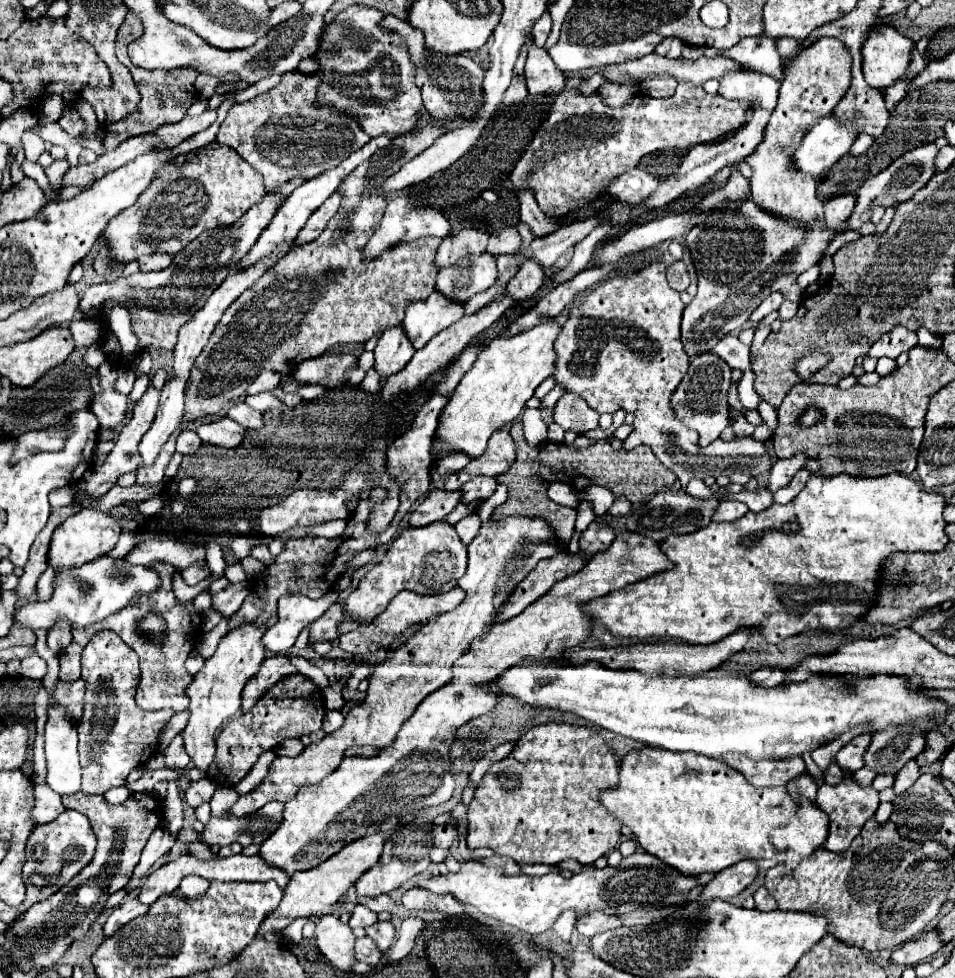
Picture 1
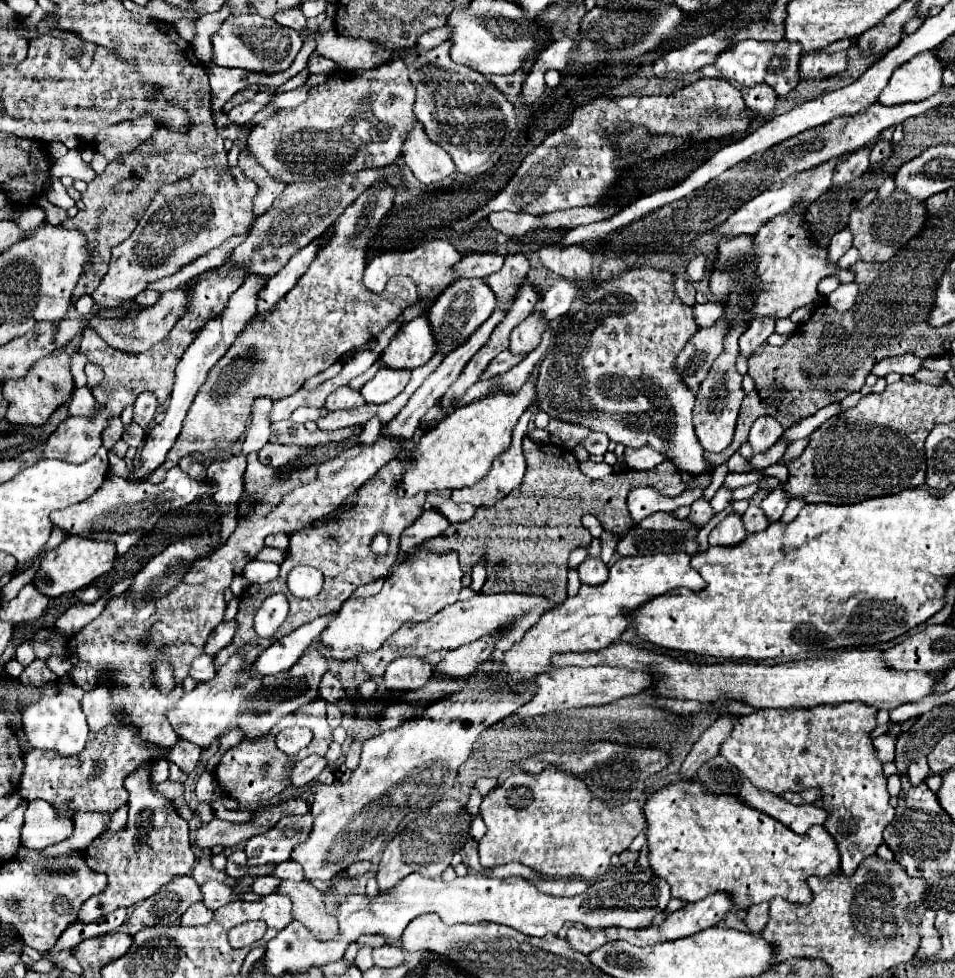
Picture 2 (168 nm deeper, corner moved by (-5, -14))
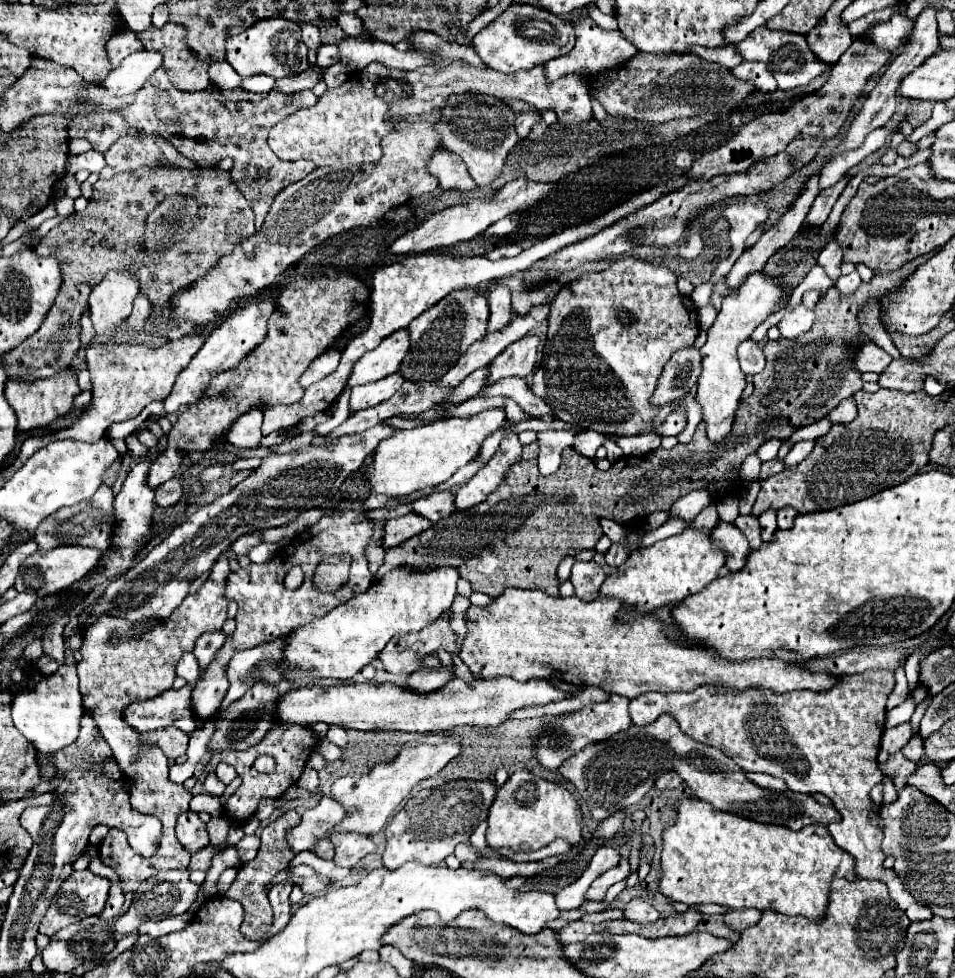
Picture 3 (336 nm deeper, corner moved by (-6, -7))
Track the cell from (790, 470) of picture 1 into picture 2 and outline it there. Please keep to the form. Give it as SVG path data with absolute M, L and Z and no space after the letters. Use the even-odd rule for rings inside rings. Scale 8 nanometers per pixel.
M777 486L777 488L775 488L771 494L767 494L767 498L761 502L761 510L763 510L765 518L769 518L769 522L773 524L773 522L779 522L783 510L785 510L785 506L787 506L787 502L789 502L787 494L783 492L781 486Z

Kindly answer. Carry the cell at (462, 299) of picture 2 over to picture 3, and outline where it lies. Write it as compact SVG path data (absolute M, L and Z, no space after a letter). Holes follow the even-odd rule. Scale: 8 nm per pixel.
M466 287L460 291L452 291L442 299L442 303L436 303L430 307L430 311L424 311L414 323L408 325L410 331L410 353L402 361L400 373L408 381L418 379L440 379L450 371L450 367L456 363L456 359L478 339L486 335L488 327L488 299L478 287Z

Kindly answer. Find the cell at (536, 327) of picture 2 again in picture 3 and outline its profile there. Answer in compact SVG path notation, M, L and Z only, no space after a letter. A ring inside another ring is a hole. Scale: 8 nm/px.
M526 335L520 341L514 341L494 363L490 363L490 379L488 383L494 383L502 377L528 377L534 371L536 363L536 349L540 339L536 335Z

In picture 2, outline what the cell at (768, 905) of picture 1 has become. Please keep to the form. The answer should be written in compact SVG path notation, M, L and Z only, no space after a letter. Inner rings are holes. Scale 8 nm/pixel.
M761 902L755 906L747 908L747 918L745 918L745 926L749 928L749 932L761 932L769 920L769 904Z

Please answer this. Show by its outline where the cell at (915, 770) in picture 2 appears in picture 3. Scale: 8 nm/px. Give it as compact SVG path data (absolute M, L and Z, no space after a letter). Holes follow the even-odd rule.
M914 735L910 739L910 743L906 743L906 747L902 747L902 753L904 753L906 759L918 763L922 759L922 755L924 755L924 741L922 741L922 737Z

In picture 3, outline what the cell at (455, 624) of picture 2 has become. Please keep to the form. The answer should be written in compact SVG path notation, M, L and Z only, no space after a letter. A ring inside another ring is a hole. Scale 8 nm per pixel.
M508 587L498 597L492 599L490 605L478 607L470 605L464 615L466 623L466 635L464 643L456 645L456 633L450 627L452 621L452 609L444 611L438 619L434 619L430 625L426 625L420 633L410 635L396 635L390 639L390 643L378 653L378 661L384 665L390 673L414 673L418 671L418 659L422 655L428 655L438 649L446 649L450 655L460 655L460 659L468 665L468 669L474 675L480 677L496 677L496 675L508 675L518 681L526 681L530 677L552 677L562 675L562 681L568 681L572 685L596 685L600 689L606 689L610 693L624 695L628 699L634 699L642 693L658 691L658 693L672 693L672 691L694 691L702 685L716 685L722 691L746 691L746 689L768 689L772 693L788 693L796 689L810 689L810 691L830 691L838 683L842 683L842 675L830 673L830 671L810 671L800 661L784 661L776 657L754 659L750 663L722 663L722 659L714 659L706 655L704 647L694 647L686 643L670 643L666 635L660 629L660 621L652 615L642 615L638 619L628 619L626 623L616 621L618 613L618 601L614 599L594 599L594 601L582 601L576 595L572 597L552 597L538 589L516 589ZM614 671L614 683L602 683L602 673Z

